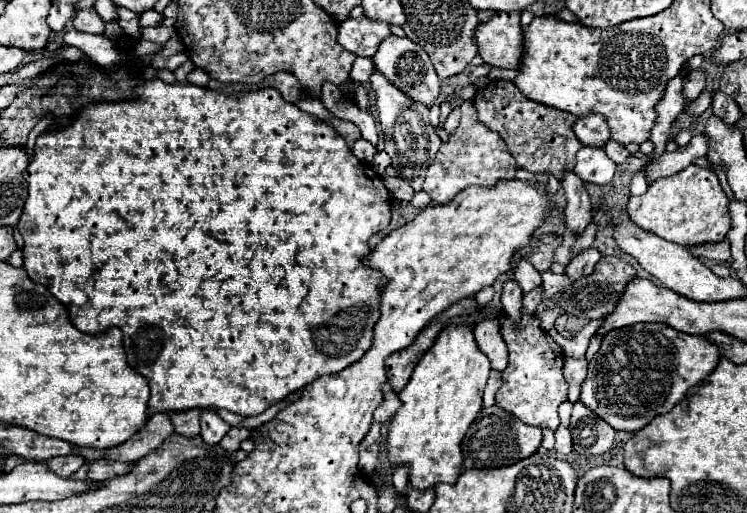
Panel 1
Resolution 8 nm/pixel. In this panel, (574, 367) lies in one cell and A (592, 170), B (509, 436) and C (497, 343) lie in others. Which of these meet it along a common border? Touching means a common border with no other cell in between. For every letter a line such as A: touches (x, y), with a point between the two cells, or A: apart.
A: apart
B: apart
C: apart

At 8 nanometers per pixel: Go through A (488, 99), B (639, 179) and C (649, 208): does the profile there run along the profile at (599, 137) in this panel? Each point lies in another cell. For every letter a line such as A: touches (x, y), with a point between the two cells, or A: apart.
A: touches (574, 132)
B: apart
C: apart

